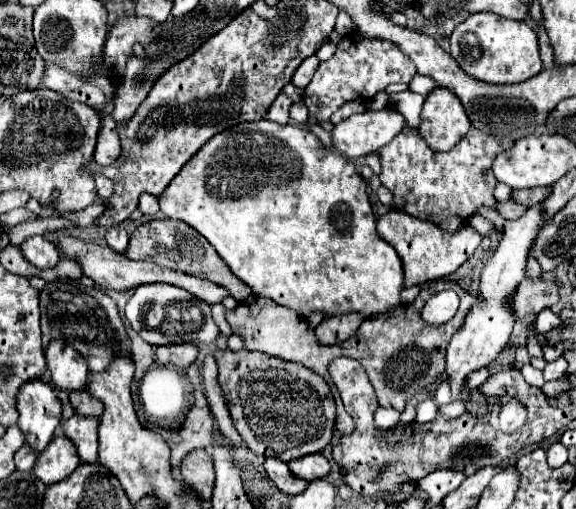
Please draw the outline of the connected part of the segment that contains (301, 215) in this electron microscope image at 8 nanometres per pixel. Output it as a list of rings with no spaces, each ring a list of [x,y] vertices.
[[[263,119],[257,123],[239,123],[231,129],[217,133],[215,137],[211,137],[211,141],[207,141],[199,149],[199,153],[195,153],[193,159],[189,159],[187,165],[183,165],[181,173],[177,173],[177,177],[173,177],[173,181],[167,185],[165,193],[159,195],[159,207],[165,217],[181,219],[187,225],[191,225],[193,229],[197,229],[215,247],[215,251],[229,265],[229,269],[253,289],[255,295],[269,297],[269,299],[277,301],[279,305],[285,305],[285,307],[293,309],[295,313],[301,313],[301,317],[307,317],[311,311],[323,311],[327,317],[351,313],[351,311],[363,313],[365,317],[373,317],[377,313],[383,313],[383,311],[389,311],[389,309],[401,305],[399,293],[403,291],[403,265],[401,265],[397,251],[389,243],[385,243],[379,237],[379,233],[375,231],[375,217],[371,211],[367,185],[365,185],[363,177],[359,175],[359,171],[355,169],[355,165],[349,157],[343,157],[341,153],[323,147],[323,143],[307,127],[297,127],[291,123],[279,125],[269,119]]]

